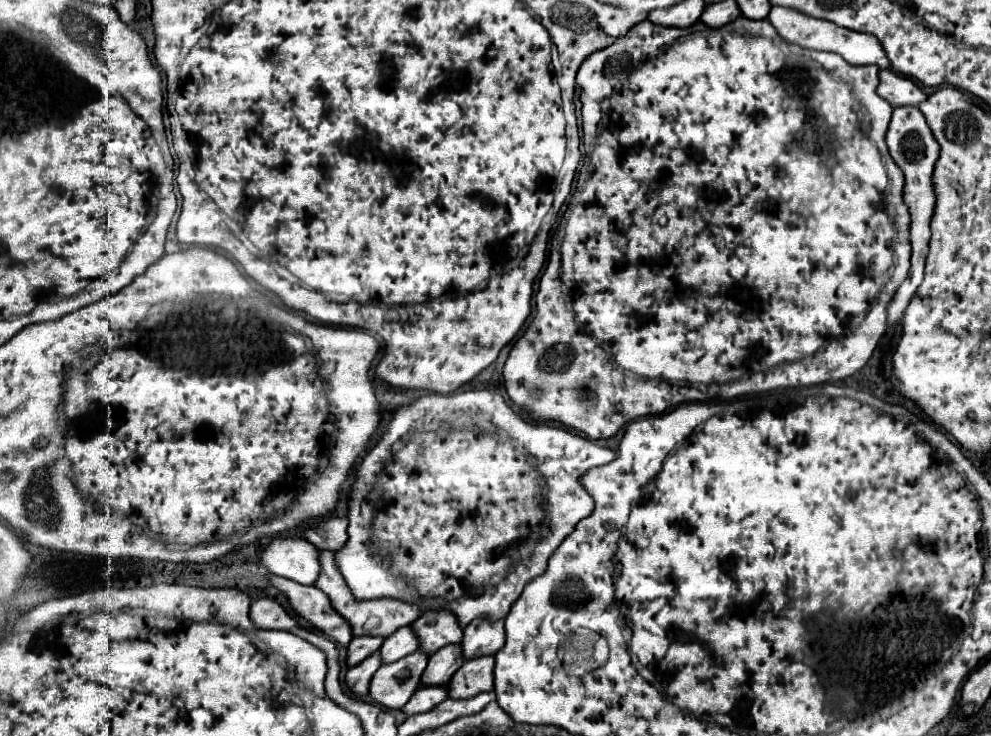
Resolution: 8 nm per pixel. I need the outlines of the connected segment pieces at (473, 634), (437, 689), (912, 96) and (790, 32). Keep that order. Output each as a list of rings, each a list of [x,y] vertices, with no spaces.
[[[478,618],[470,622],[464,630],[464,640],[462,640],[462,650],[464,658],[478,658],[486,654],[496,654],[504,646],[504,626],[502,622],[480,622]]]
[[[420,686],[414,694],[412,694],[412,698],[410,698],[410,702],[402,708],[408,716],[412,716],[412,714],[420,714],[420,712],[428,712],[428,710],[432,710],[436,704],[440,704],[440,702],[444,702],[448,698],[448,686]]]
[[[880,70],[878,94],[896,106],[918,106],[926,94],[916,86],[916,82],[898,76],[894,70]]]
[[[772,6],[768,20],[772,22],[772,26],[776,28],[776,32],[792,44],[798,44],[802,48],[812,48],[812,50],[826,50],[826,52],[834,52],[840,54],[848,64],[860,66],[860,64],[876,64],[878,68],[888,68],[890,62],[886,58],[886,52],[882,50],[882,44],[870,36],[870,34],[862,34],[862,32],[852,32],[846,28],[840,28],[838,24],[832,24],[828,20],[818,20],[806,14],[800,14],[798,10],[792,8],[782,8],[782,6]]]

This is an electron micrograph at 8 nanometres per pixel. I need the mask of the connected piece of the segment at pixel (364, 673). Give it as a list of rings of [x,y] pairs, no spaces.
[[[374,652],[372,656],[368,656],[364,662],[360,662],[358,666],[350,668],[346,672],[346,684],[350,686],[350,690],[354,694],[358,694],[360,698],[366,698],[368,696],[368,684],[370,684],[370,678],[374,676],[374,672],[382,666],[382,658],[378,652]]]

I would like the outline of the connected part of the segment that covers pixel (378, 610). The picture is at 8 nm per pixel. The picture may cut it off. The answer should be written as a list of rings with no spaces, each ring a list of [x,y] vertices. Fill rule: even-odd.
[[[320,550],[320,564],[322,564],[322,570],[320,570],[320,578],[318,582],[314,584],[316,588],[320,588],[322,592],[328,594],[332,606],[336,608],[336,612],[340,616],[344,616],[352,630],[354,630],[354,636],[390,636],[392,632],[396,632],[398,628],[402,626],[410,626],[414,620],[418,620],[418,616],[422,614],[422,610],[414,604],[408,604],[408,602],[398,602],[396,598],[374,598],[374,600],[366,600],[366,602],[358,602],[352,594],[350,594],[350,588],[346,586],[338,566],[336,566],[336,558],[334,558],[334,552],[330,550]]]

